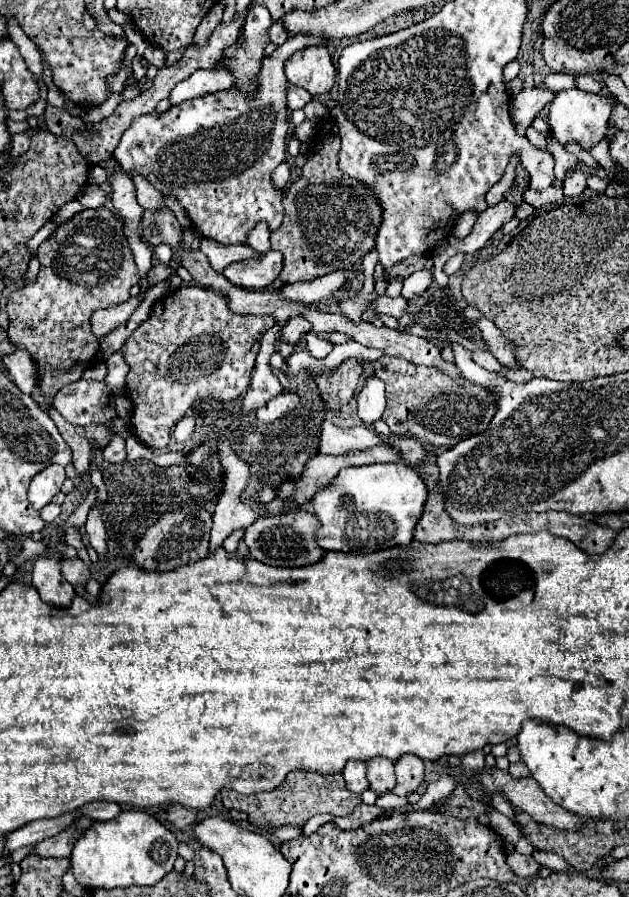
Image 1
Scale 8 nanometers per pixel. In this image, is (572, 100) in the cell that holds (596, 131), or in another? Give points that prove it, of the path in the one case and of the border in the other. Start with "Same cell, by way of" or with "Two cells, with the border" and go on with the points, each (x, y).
Same cell, by way of (588, 115)

